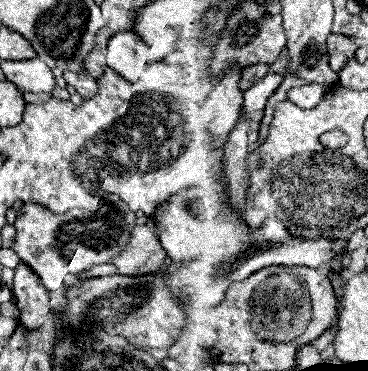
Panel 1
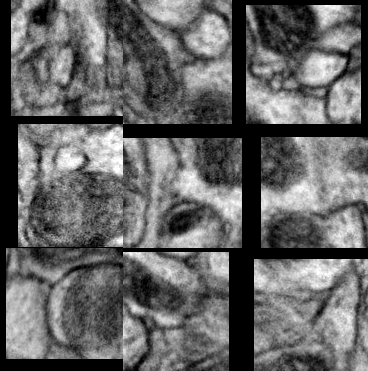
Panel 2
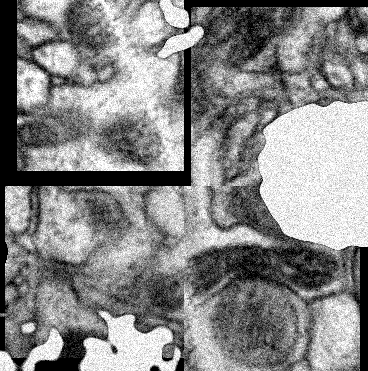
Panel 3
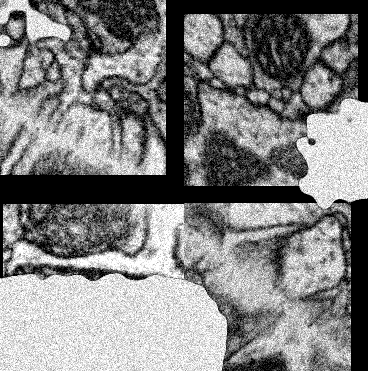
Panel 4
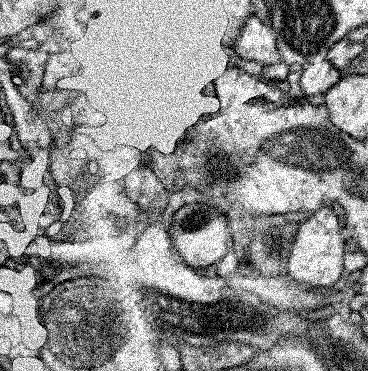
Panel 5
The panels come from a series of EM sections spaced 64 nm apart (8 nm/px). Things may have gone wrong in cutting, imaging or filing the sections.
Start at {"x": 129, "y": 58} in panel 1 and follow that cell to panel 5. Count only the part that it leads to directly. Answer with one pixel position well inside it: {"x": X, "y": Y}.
{"x": 257, "y": 42}

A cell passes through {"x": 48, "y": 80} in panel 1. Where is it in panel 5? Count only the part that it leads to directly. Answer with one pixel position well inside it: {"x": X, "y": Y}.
{"x": 320, "y": 74}

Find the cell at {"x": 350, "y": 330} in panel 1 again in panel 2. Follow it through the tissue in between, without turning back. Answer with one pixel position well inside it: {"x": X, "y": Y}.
{"x": 18, "y": 335}

